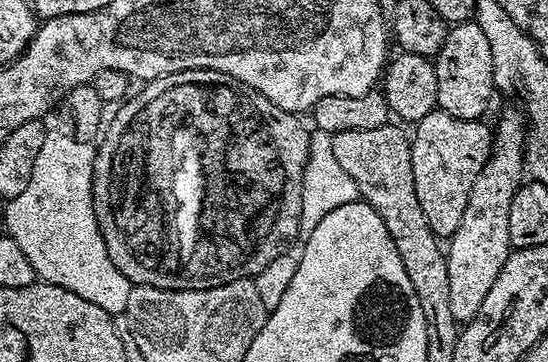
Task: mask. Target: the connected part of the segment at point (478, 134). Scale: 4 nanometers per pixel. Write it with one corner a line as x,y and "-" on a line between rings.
439,109
415,124
411,132
414,189
430,229
438,237
451,237
466,213
476,175
482,173
492,152
493,128
480,119
459,119

